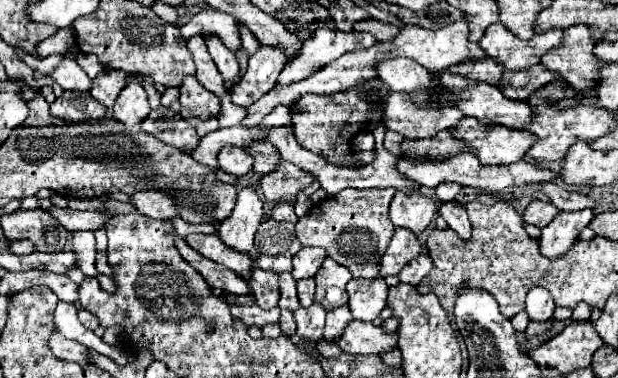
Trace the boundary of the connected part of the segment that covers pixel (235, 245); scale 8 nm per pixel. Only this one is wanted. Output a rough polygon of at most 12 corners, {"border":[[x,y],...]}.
{"border":[[239,191],[237,205],[219,227],[219,239],[233,251],[249,253],[263,201],[257,191]]}

